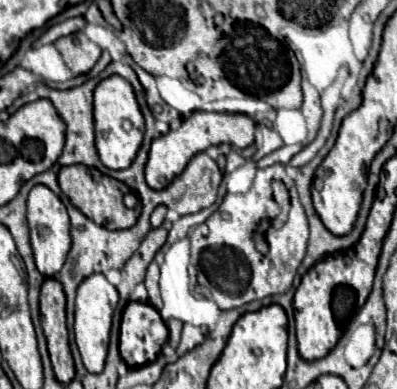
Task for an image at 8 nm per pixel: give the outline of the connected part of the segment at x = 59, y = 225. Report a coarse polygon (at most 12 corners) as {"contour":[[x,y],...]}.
{"contour":[[49,188],[27,198],[37,270],[57,276],[71,248],[67,208]]}

